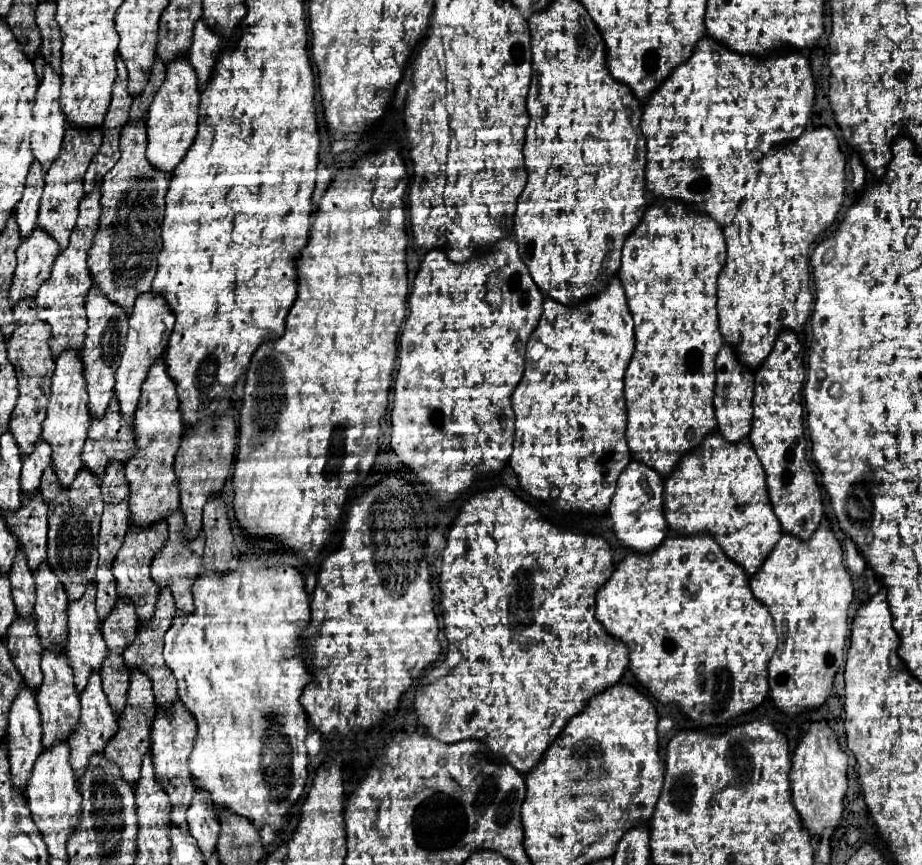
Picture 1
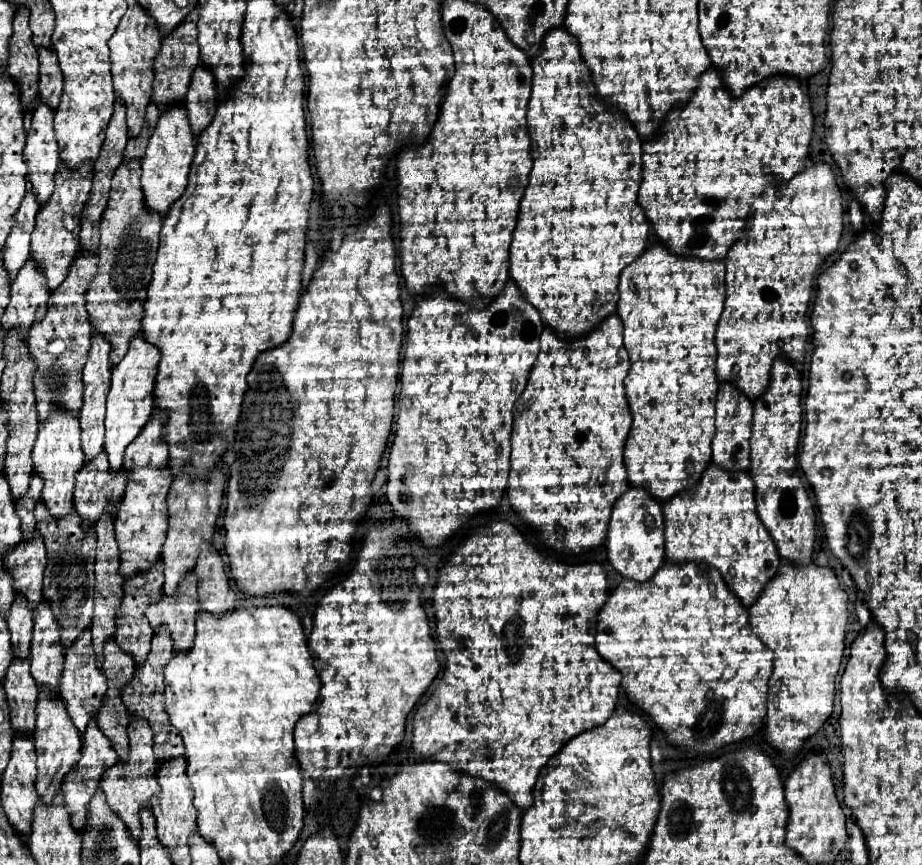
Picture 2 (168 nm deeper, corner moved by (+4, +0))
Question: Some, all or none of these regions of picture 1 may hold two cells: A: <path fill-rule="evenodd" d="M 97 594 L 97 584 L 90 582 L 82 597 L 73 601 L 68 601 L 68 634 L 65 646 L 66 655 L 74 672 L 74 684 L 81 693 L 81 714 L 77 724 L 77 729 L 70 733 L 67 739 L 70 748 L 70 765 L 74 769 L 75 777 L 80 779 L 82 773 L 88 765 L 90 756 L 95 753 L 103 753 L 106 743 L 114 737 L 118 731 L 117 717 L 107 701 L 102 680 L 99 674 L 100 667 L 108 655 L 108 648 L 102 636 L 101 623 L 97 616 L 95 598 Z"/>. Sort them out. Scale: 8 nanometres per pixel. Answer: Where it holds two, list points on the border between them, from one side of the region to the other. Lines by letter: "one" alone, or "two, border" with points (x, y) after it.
A: two, border (98, 671), (93, 670), (89, 674), (87, 682), (80, 692)

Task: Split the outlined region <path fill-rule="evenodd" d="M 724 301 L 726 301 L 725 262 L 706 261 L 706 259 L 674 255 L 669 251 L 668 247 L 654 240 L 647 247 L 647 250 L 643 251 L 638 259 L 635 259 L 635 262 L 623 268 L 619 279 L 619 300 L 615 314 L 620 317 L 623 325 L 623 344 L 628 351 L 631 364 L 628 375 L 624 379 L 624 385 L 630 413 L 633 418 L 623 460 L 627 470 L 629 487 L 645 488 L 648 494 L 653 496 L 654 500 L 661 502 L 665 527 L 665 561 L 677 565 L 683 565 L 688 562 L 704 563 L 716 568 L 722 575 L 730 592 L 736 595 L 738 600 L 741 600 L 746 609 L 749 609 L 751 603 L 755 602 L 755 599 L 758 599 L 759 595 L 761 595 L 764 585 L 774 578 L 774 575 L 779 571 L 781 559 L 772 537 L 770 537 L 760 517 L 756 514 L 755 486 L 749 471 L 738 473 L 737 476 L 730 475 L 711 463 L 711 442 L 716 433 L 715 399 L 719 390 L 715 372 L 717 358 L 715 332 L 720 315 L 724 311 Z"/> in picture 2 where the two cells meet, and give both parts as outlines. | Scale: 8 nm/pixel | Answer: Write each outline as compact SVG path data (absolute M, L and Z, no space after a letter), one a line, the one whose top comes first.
M654 240L646 251L639 255L635 262L623 268L619 279L619 300L617 302L616 315L620 317L623 325L623 344L628 351L630 369L624 379L625 392L628 400L633 422L628 435L624 450L624 466L627 470L629 487L645 488L648 494L653 496L657 502L668 502L675 496L693 493L698 487L698 481L702 478L704 471L711 463L711 442L716 433L715 427L715 399L718 395L719 383L715 372L717 349L715 344L715 332L720 315L724 311L726 301L725 286L725 262L706 261L683 255L674 255L668 247Z
M710 463L693 493L661 503L665 527L665 561L704 563L716 568L746 609L781 567L772 537L756 514L755 486L749 471L730 475Z

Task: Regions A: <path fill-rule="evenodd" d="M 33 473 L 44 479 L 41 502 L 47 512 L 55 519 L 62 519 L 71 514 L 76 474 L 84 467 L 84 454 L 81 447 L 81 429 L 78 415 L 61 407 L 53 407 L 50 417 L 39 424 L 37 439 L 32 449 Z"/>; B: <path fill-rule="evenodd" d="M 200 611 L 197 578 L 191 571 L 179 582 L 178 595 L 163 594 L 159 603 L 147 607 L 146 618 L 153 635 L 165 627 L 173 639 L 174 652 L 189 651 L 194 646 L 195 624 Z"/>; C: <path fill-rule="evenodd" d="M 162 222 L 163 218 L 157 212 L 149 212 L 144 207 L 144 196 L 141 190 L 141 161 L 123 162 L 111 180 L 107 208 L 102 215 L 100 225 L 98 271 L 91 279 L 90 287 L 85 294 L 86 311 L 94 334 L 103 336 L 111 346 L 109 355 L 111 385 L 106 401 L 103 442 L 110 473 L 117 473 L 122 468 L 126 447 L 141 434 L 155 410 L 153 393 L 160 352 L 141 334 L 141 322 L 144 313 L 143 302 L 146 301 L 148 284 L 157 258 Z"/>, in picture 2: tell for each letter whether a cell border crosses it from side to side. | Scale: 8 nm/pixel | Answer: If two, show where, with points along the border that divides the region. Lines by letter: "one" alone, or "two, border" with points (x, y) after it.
A: one
B: one
C: two, border (140, 333), (138, 332), (129, 341), (126, 352), (111, 369)

